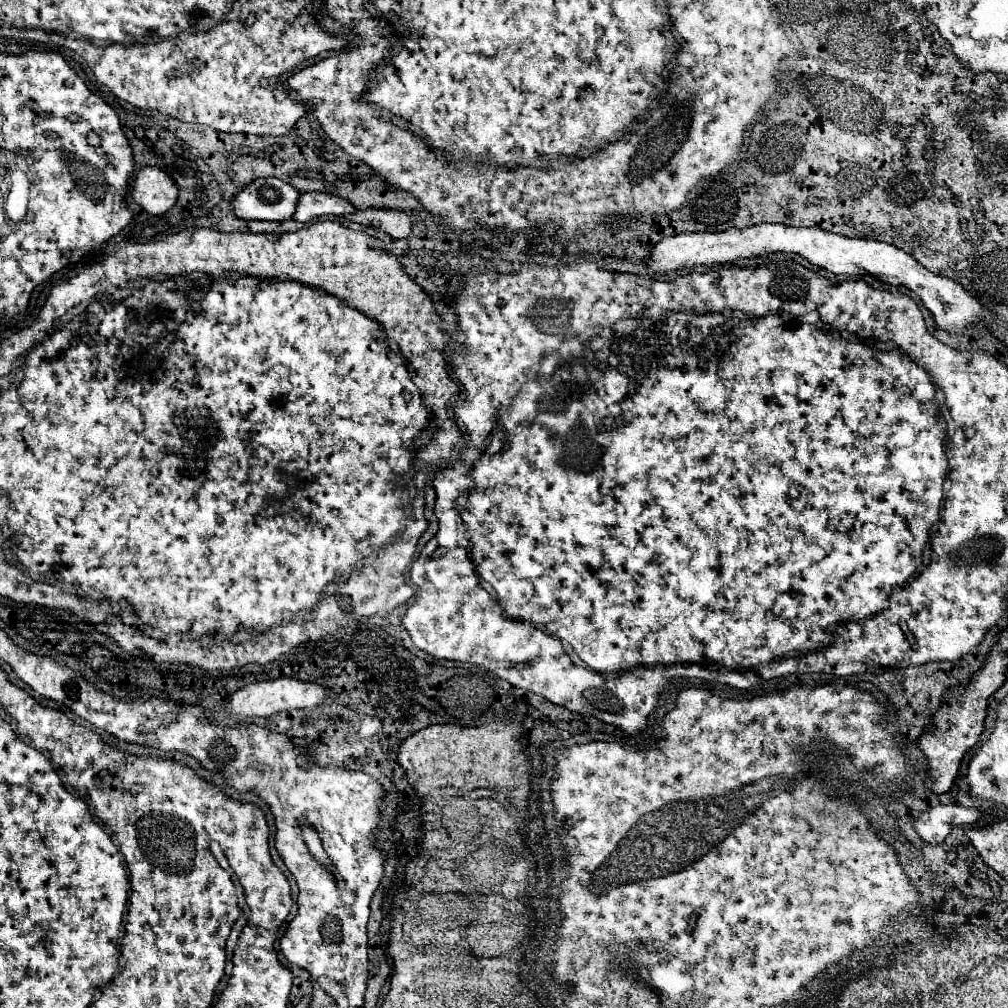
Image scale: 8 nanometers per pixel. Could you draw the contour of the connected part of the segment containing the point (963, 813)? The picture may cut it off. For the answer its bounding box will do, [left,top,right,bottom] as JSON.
[913,805,985,843]

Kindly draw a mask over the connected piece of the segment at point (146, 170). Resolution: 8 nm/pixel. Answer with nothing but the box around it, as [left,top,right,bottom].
[133,167,179,213]

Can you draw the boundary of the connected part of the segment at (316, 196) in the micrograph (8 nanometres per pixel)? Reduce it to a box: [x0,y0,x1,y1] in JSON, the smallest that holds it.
[293,193,357,223]

